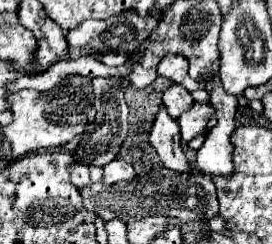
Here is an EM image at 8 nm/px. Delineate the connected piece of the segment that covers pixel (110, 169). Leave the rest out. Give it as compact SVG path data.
M114 159L104 167L104 183L106 185L116 185L120 181L132 181L136 175L134 167L126 163L124 159Z

